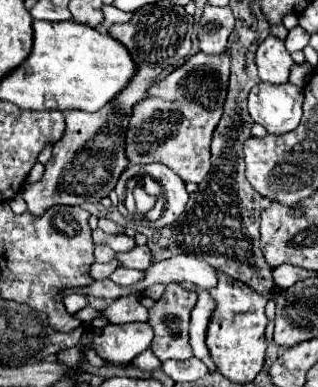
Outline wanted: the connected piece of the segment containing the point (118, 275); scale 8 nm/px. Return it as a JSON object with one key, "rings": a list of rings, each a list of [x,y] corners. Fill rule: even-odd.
{"rings":[[[119,266],[113,274],[111,274],[111,280],[119,286],[133,286],[137,282],[141,282],[145,278],[145,272],[141,270],[129,270],[125,266]]]}

